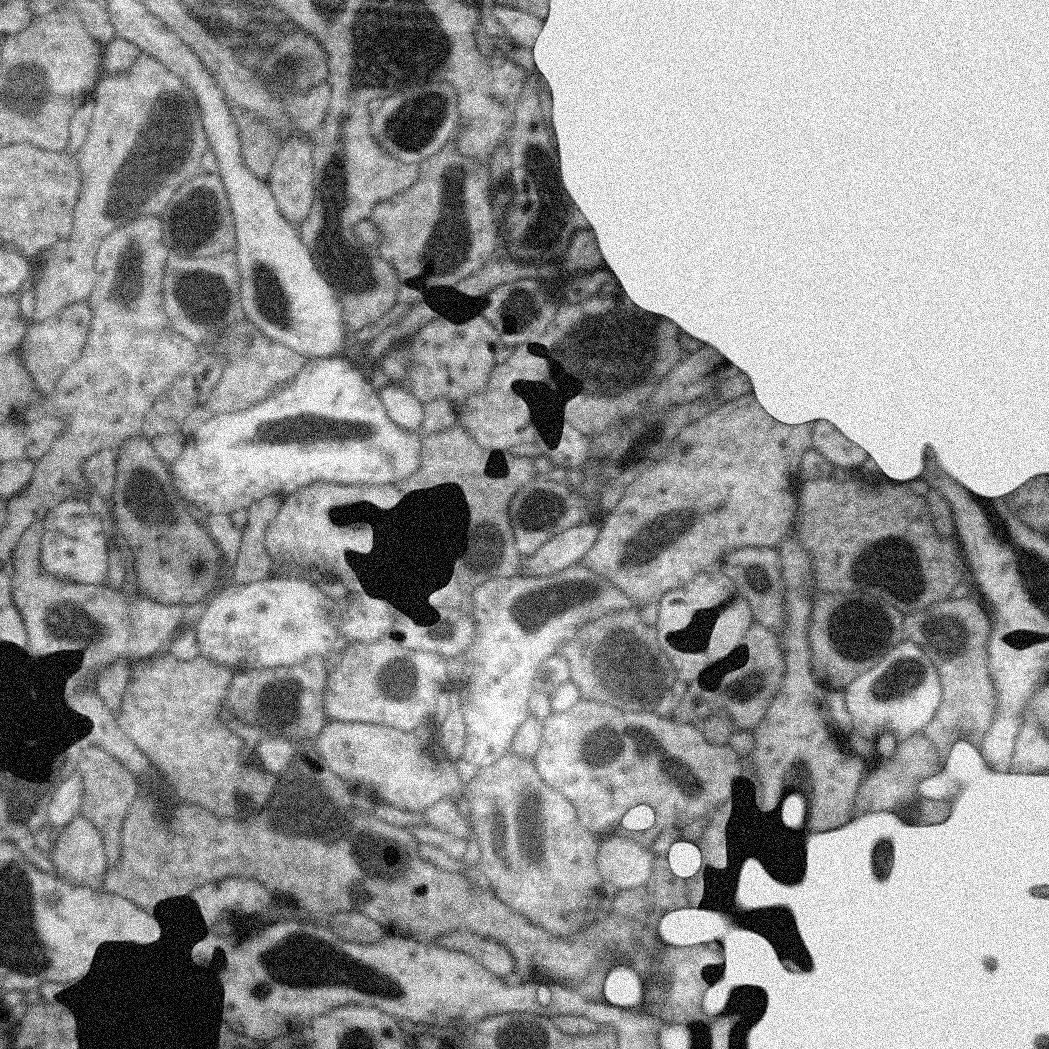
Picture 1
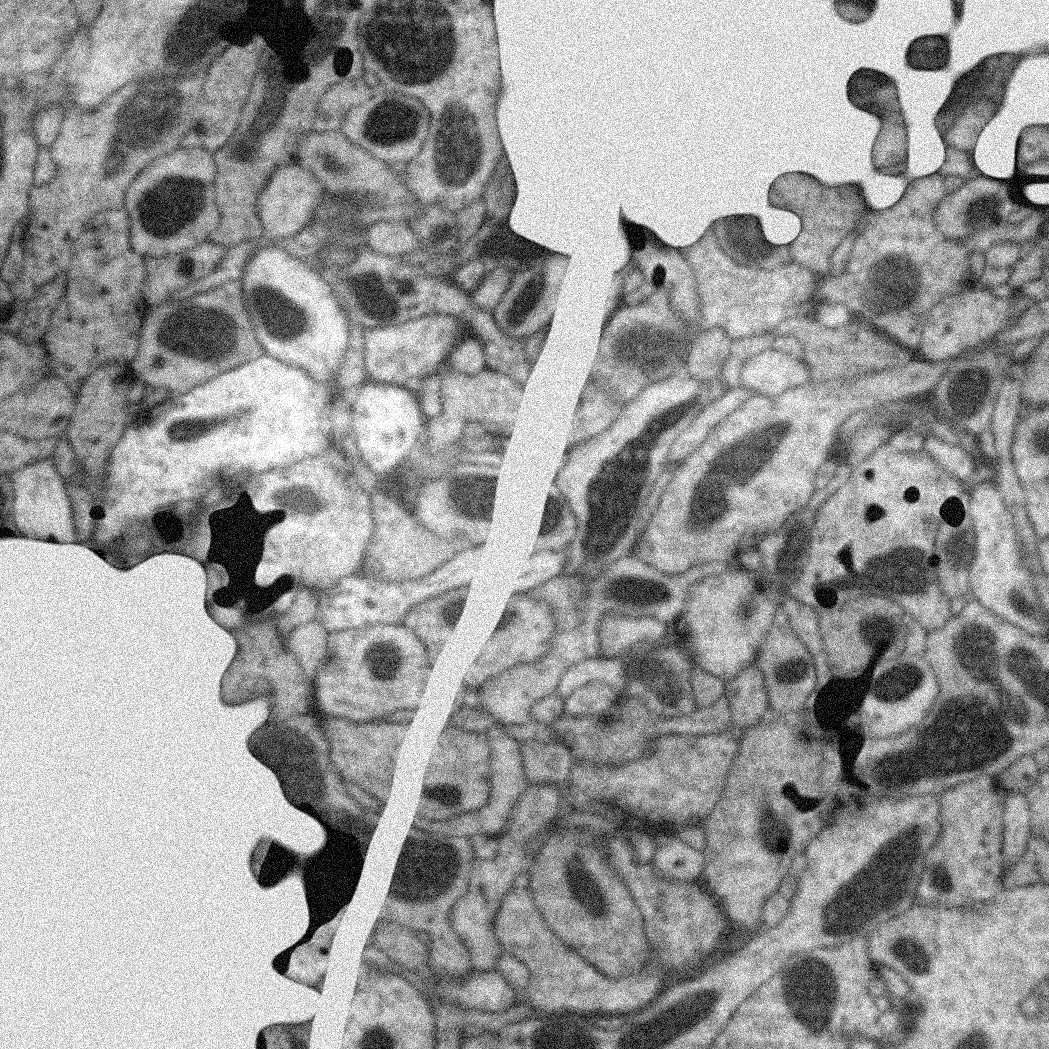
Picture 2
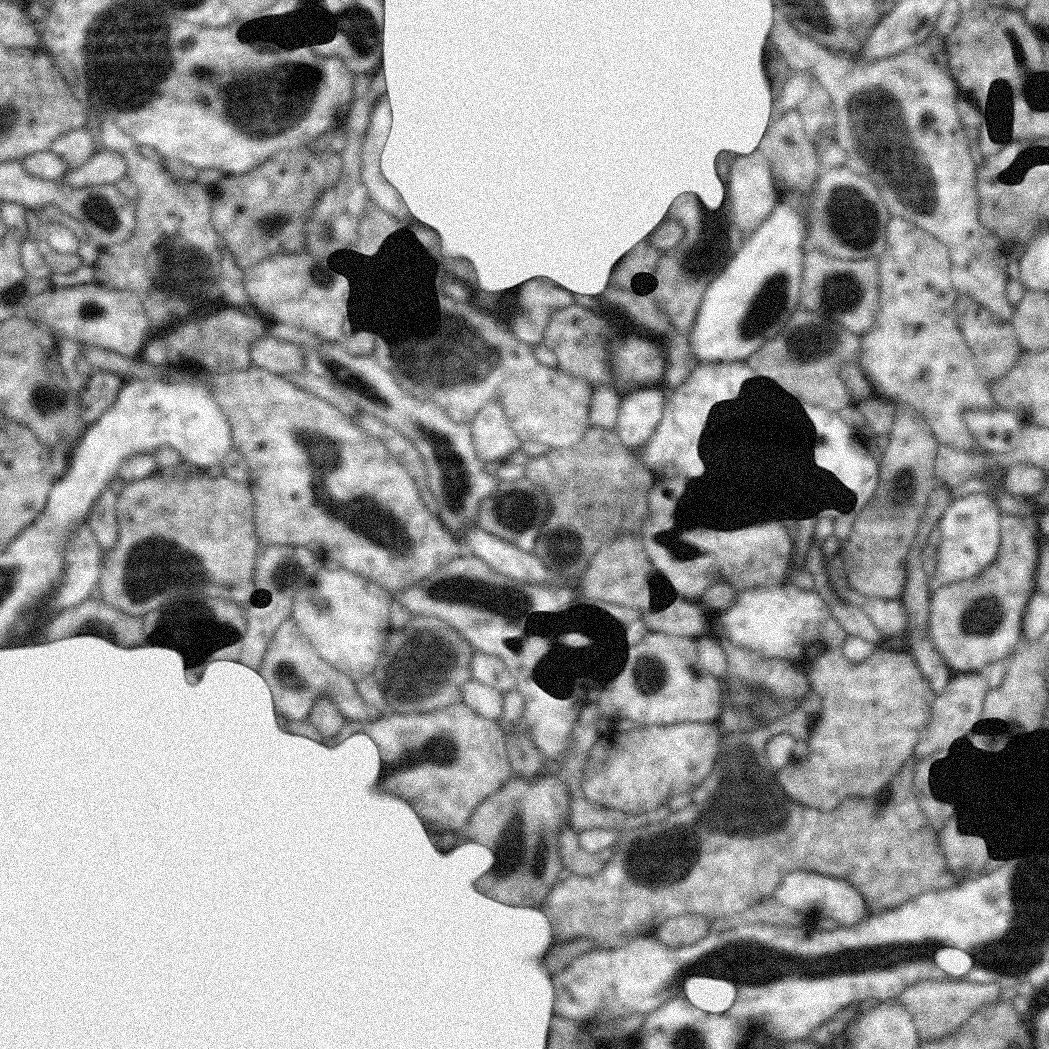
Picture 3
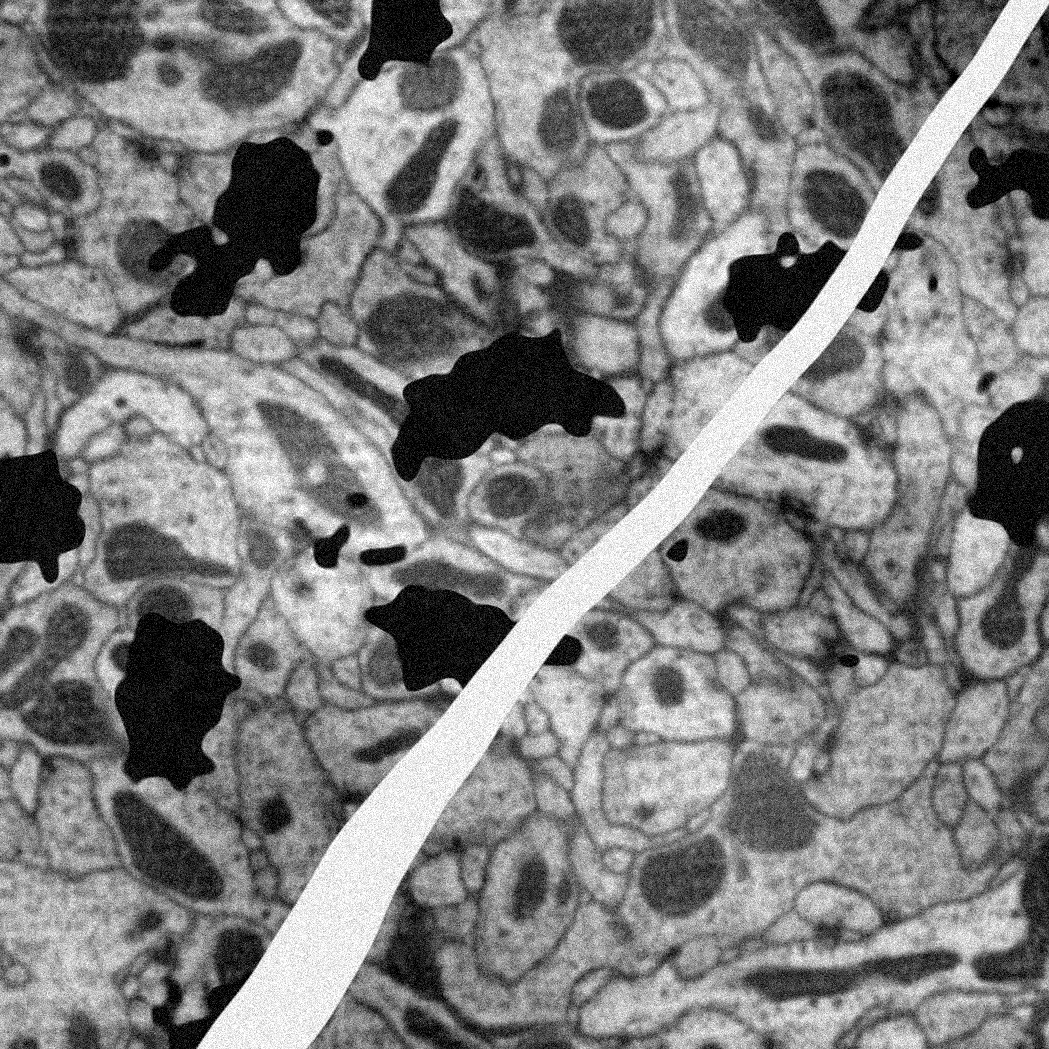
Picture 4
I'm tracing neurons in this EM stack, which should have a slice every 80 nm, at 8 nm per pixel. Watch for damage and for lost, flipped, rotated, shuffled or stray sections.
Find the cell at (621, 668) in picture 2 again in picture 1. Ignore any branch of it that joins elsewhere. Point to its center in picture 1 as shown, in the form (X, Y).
(552, 673)

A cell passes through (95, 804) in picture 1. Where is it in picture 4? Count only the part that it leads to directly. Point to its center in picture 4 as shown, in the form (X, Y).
(950, 796)

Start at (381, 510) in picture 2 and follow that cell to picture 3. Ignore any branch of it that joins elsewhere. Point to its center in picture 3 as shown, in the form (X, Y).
(620, 574)

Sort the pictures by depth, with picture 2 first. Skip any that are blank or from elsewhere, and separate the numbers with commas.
2, 4, 3, 1

